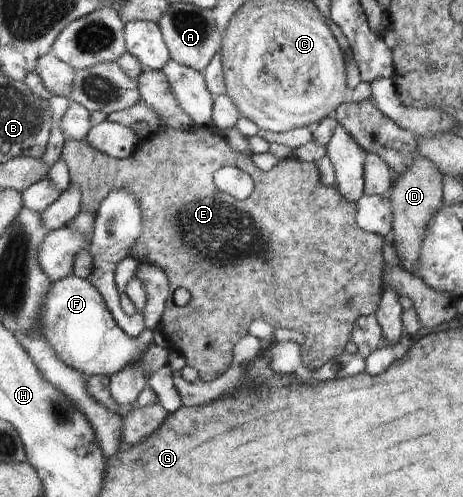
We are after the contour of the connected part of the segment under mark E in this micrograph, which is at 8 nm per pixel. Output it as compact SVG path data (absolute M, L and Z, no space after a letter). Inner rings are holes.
M191 124L188 130L180 132L180 130L174 130L174 128L159 126L158 132L152 138L148 136L148 138L138 141L136 150L128 158L114 158L96 150L96 148L90 148L90 144L86 144L86 139L63 141L61 158L68 166L72 184L78 186L78 190L82 194L82 200L80 200L82 209L90 210L94 217L96 212L98 212L100 202L107 198L112 190L118 190L121 187L122 190L126 190L126 192L136 198L136 202L138 202L138 206L141 208L142 232L140 233L140 238L132 246L132 250L130 250L130 257L138 260L140 263L160 268L168 278L171 295L178 288L188 290L190 300L183 307L178 306L173 298L167 299L164 307L164 316L162 316L159 326L162 328L162 334L164 334L164 338L166 338L171 348L176 350L176 352L180 352L186 358L187 365L197 370L198 376L202 381L212 382L212 380L216 380L216 378L222 376L228 370L233 361L233 348L236 346L236 342L242 340L244 336L250 335L248 326L254 320L266 320L272 326L284 326L284 328L292 328L295 332L296 330L302 332L306 339L300 348L304 366L308 369L317 369L321 364L326 364L328 360L334 360L336 356L344 354L346 344L352 340L352 326L354 326L356 320L360 317L374 315L376 310L378 310L384 285L382 280L384 237L380 234L375 235L372 232L364 232L362 228L358 228L358 224L356 224L356 202L348 202L338 192L338 188L335 185L328 186L324 182L320 182L320 174L315 163L307 163L292 157L291 159L279 161L268 172L264 172L252 164L250 156L232 150L232 146L224 140L226 136L225 133L216 127L206 128L206 126ZM224 167L240 168L242 172L246 172L253 178L253 192L248 197L248 200L238 200L230 196L230 194L220 192L214 186L214 172Z

